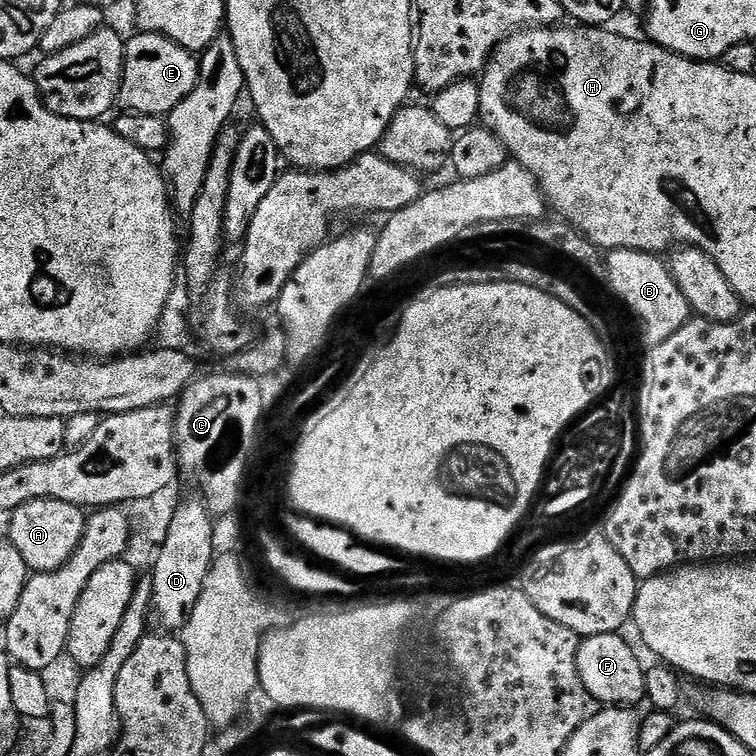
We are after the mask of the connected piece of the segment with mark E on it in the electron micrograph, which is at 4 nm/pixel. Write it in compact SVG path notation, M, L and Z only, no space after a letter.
M137 31L124 46L124 73L120 79L119 103L127 111L167 117L194 90L200 61L178 42L153 32Z

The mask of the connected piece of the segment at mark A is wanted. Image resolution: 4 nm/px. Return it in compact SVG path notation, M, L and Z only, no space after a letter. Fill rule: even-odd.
M35 500L26 502L26 506L18 506L10 514L12 520L8 524L6 538L22 554L22 562L26 562L29 573L53 572L66 562L78 550L78 542L82 542L86 523L85 509L61 500Z

